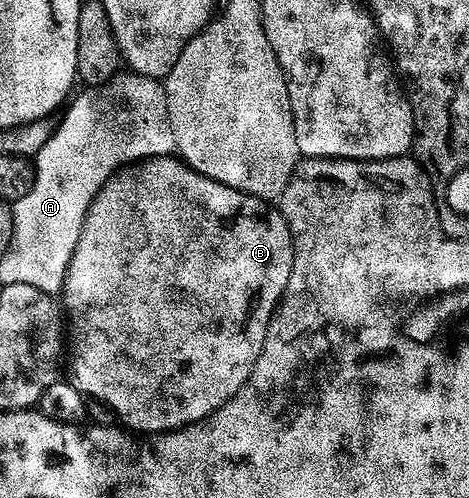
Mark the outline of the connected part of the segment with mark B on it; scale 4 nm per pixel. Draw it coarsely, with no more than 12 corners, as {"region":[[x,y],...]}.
{"region":[[177,155],[95,195],[67,380],[137,435],[245,386],[280,208]]}

